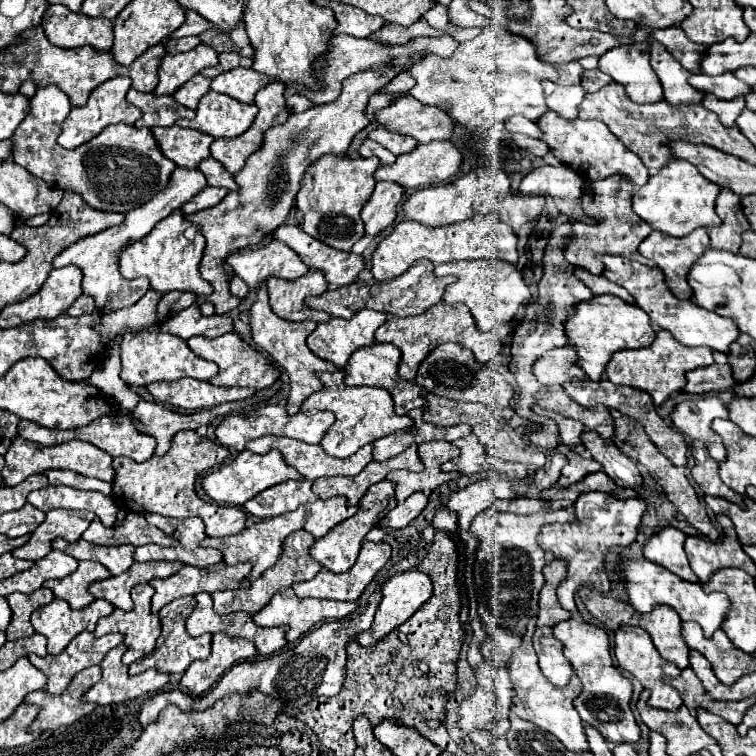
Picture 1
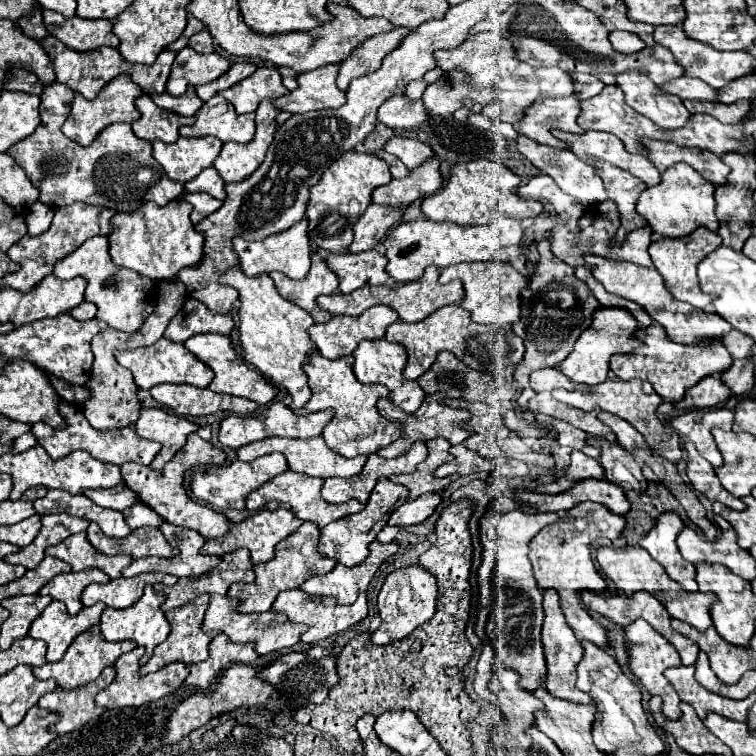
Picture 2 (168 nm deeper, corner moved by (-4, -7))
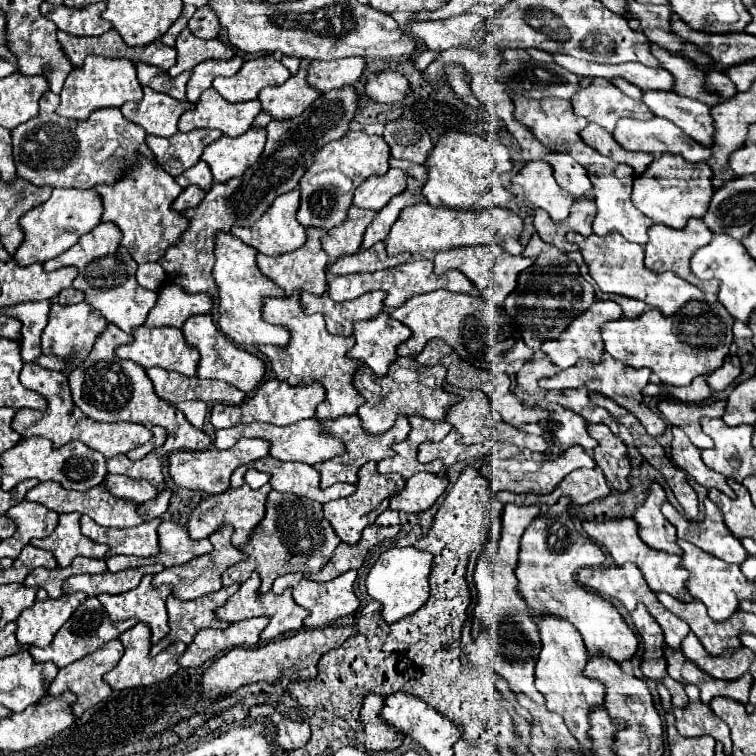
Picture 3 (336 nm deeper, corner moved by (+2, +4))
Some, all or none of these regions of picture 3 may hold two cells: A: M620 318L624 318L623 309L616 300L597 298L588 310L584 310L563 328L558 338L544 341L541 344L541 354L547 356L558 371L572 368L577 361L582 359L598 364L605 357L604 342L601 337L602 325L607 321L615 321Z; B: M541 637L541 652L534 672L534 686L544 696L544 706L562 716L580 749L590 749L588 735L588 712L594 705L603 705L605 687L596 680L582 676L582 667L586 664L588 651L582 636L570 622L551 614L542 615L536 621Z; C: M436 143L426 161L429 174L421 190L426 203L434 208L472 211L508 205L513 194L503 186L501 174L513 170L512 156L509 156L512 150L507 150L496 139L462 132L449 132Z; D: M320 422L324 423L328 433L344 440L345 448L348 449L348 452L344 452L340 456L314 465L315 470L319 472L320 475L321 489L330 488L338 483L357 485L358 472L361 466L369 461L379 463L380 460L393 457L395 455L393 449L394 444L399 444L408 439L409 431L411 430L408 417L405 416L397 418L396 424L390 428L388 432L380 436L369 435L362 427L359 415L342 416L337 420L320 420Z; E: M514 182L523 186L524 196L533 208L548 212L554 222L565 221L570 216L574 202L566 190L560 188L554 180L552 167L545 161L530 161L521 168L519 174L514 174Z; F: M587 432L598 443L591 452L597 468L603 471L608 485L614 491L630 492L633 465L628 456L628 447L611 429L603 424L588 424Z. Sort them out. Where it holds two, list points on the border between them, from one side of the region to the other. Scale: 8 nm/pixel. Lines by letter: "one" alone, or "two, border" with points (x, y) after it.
A: one
B: one
C: one
D: one
E: one
F: one

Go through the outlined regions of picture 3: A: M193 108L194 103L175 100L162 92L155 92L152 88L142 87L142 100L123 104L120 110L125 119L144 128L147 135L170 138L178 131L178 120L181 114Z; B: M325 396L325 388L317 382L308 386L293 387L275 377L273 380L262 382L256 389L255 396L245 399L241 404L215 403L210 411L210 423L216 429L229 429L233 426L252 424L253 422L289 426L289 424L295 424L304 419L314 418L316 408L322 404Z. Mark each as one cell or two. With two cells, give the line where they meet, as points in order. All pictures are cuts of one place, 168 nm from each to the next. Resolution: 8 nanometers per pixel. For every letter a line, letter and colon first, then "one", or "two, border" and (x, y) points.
A: one
B: one

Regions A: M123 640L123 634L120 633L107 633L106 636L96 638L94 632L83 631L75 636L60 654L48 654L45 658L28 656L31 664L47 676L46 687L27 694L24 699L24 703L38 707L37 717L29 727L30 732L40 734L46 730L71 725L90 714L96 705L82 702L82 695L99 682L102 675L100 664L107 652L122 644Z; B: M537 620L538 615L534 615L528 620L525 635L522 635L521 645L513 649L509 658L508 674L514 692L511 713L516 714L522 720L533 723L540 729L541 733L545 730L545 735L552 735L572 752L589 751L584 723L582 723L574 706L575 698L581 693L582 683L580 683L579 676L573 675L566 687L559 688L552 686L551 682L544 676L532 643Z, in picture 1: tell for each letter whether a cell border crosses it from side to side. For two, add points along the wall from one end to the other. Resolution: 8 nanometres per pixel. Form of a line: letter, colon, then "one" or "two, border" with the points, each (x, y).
A: two, border (99, 665), (90, 665), (79, 671), (66, 688), (57, 694), (47, 692), (45, 688)
B: one

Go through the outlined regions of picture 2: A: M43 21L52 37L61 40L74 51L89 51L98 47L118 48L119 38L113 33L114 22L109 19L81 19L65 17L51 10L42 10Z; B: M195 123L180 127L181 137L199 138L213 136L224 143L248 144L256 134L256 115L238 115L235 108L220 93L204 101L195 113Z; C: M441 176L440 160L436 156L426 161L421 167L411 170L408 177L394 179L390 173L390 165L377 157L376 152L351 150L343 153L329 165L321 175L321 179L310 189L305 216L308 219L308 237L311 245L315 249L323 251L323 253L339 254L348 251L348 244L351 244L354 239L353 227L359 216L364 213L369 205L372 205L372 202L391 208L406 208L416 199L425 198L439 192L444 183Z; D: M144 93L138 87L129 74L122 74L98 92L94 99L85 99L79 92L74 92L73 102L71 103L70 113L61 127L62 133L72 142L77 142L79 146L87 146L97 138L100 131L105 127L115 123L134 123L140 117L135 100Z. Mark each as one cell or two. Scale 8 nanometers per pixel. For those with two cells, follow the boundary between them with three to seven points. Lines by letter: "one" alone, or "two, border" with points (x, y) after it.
A: one
B: one
C: two, border (392, 179), (385, 184), (381, 184), (371, 193), (372, 201)
D: one

